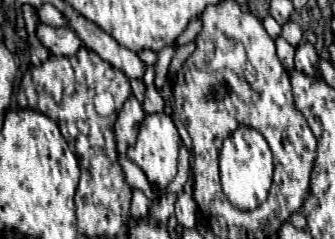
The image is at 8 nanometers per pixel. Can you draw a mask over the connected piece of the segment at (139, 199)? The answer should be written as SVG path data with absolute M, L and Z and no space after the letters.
M134 189L134 191L132 191L130 215L132 215L134 219L142 219L142 217L148 215L148 197L146 197L140 189Z

